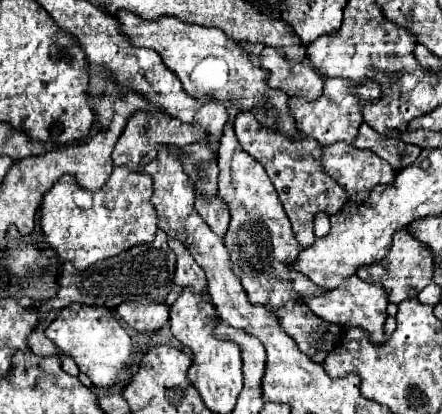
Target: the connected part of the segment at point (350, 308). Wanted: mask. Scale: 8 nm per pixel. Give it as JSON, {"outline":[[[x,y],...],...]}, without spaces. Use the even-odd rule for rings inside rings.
{"outline":[[[350,276],[342,282],[340,288],[328,290],[320,296],[304,296],[302,302],[320,318],[326,322],[338,324],[342,328],[352,328],[360,326],[370,332],[372,342],[386,342],[386,336],[382,334],[384,330],[384,320],[386,320],[386,306],[388,306],[388,294],[380,284],[370,284],[366,280],[360,280],[358,276]]]}

